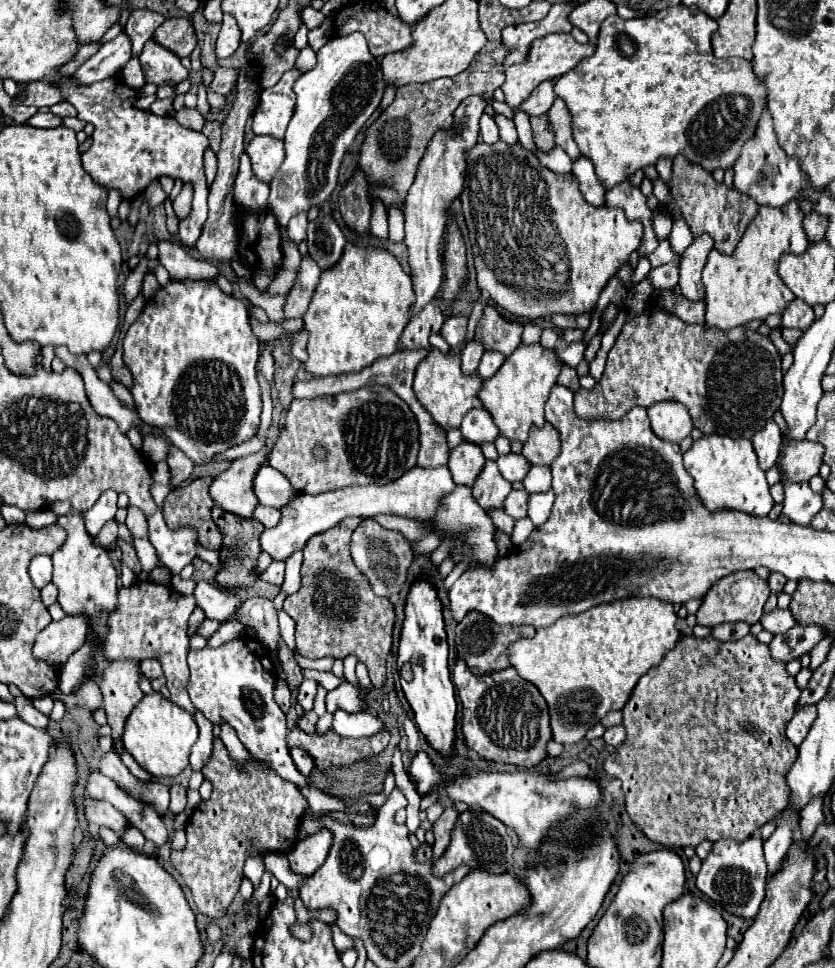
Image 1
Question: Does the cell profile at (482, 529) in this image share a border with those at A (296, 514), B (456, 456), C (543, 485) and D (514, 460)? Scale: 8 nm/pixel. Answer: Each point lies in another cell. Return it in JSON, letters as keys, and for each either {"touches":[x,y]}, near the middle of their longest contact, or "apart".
{"A":{"touches":[438,504]},"B":{"touches":[464,485]},"C":"apart","D":"apart"}

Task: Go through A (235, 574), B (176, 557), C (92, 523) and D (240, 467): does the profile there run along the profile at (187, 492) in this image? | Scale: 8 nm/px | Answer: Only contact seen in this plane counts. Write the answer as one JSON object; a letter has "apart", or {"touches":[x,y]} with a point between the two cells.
{"A":{"touches":[217,526]},"B":{"touches":[180,525]},"C":"apart","D":{"touches":[209,492]}}

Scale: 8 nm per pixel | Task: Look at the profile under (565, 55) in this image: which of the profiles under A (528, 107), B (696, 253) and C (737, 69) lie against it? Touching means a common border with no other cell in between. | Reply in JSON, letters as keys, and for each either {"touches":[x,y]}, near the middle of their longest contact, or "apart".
{"A":{"touches":[533,90]},"B":"apart","C":{"touches":[577,62]}}

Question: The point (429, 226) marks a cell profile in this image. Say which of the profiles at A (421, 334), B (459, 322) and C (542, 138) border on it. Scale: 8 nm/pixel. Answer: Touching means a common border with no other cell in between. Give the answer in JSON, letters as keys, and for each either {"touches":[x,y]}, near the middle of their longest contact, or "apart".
{"A":{"touches":[422,307]},"B":"apart","C":"apart"}

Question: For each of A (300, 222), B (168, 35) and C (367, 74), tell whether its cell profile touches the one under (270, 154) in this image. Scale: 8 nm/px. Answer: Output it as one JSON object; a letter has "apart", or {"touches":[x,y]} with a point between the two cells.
{"A":"apart","B":"apart","C":{"touches":[281,162]}}

